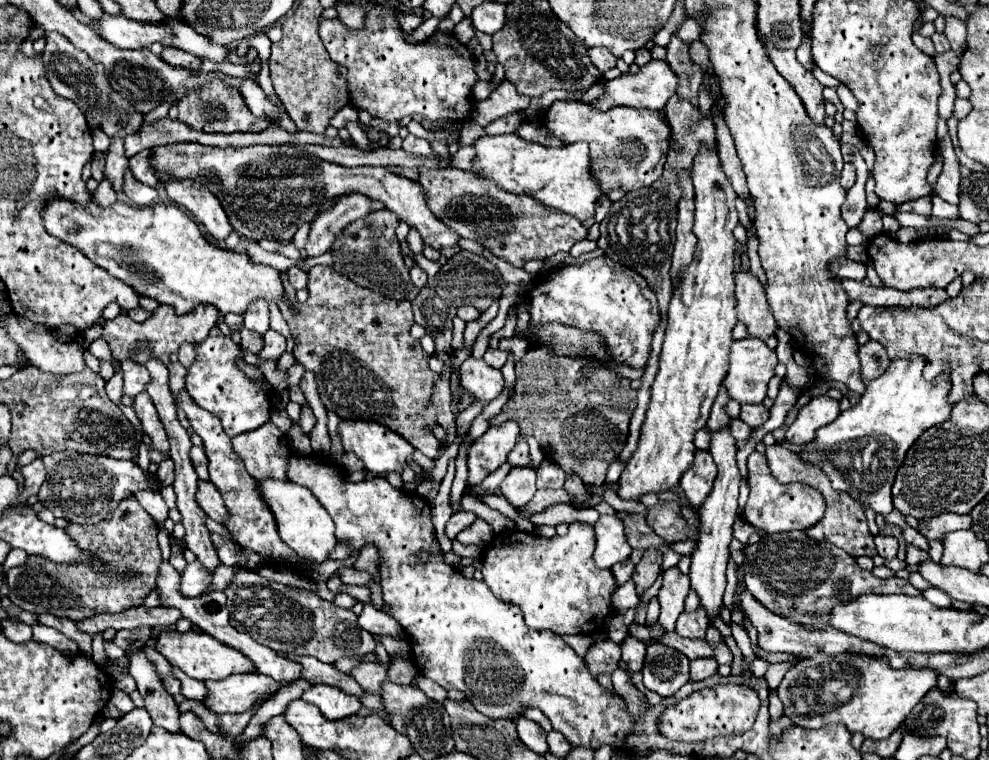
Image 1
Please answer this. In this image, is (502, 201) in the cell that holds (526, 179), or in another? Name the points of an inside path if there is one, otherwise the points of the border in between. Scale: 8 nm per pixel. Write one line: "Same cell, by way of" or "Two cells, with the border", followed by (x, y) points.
Two cells, with the border (473, 175), (476, 175), (479, 179), (495, 183), (498, 188), (506, 192), (532, 196), (533, 199), (541, 200), (542, 204), (547, 204), (554, 208)

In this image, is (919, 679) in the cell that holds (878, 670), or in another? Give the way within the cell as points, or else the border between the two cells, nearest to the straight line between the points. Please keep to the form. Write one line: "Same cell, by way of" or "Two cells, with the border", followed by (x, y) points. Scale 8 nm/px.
Same cell, by way of (897, 686)

